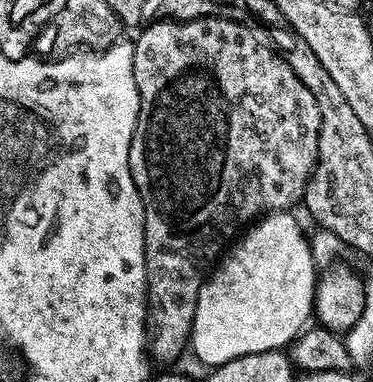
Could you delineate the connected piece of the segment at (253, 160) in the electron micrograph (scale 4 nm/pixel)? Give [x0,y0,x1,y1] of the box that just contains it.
[128,16,320,366]

